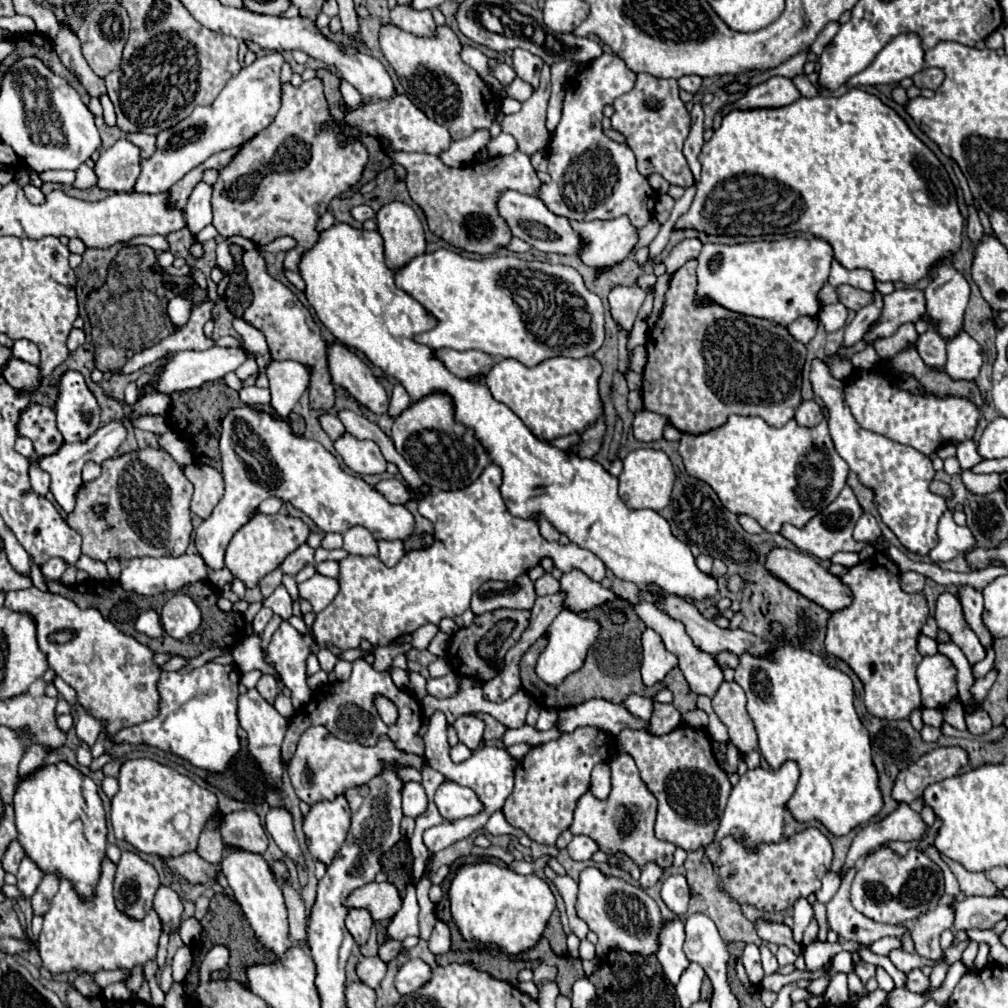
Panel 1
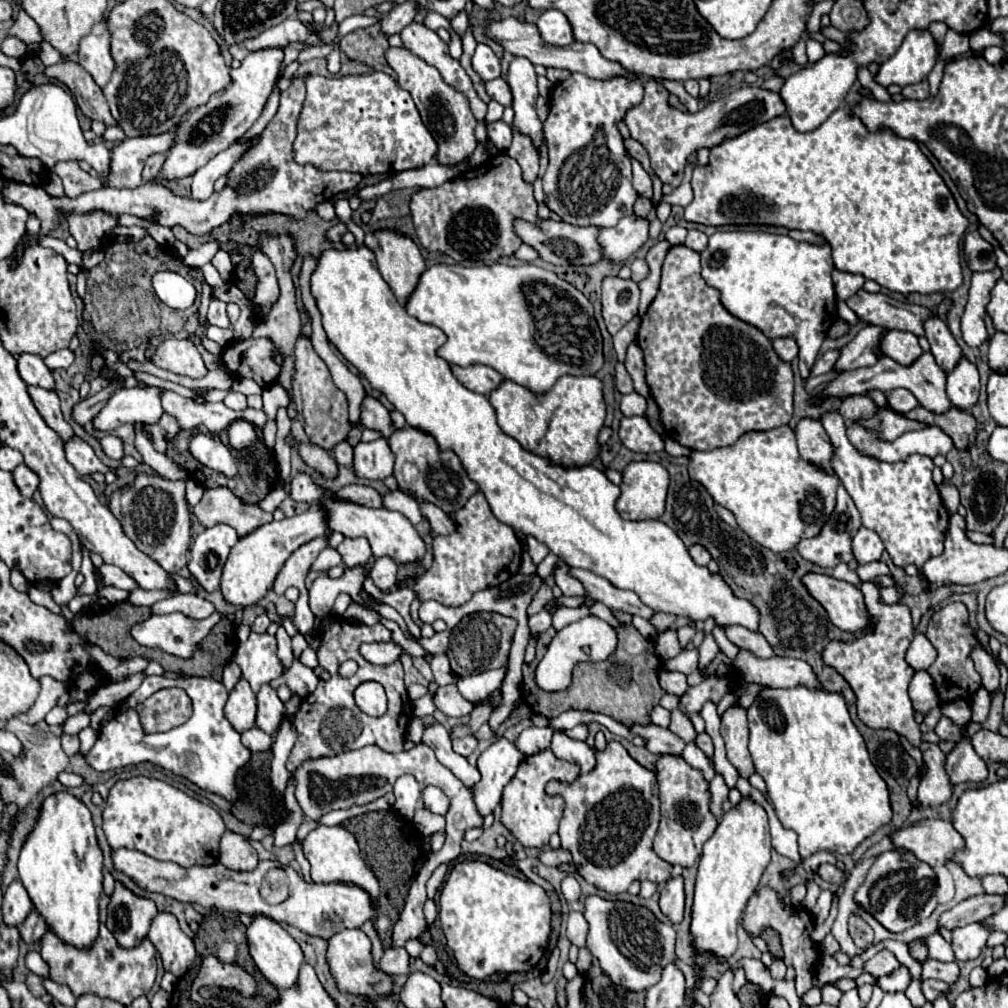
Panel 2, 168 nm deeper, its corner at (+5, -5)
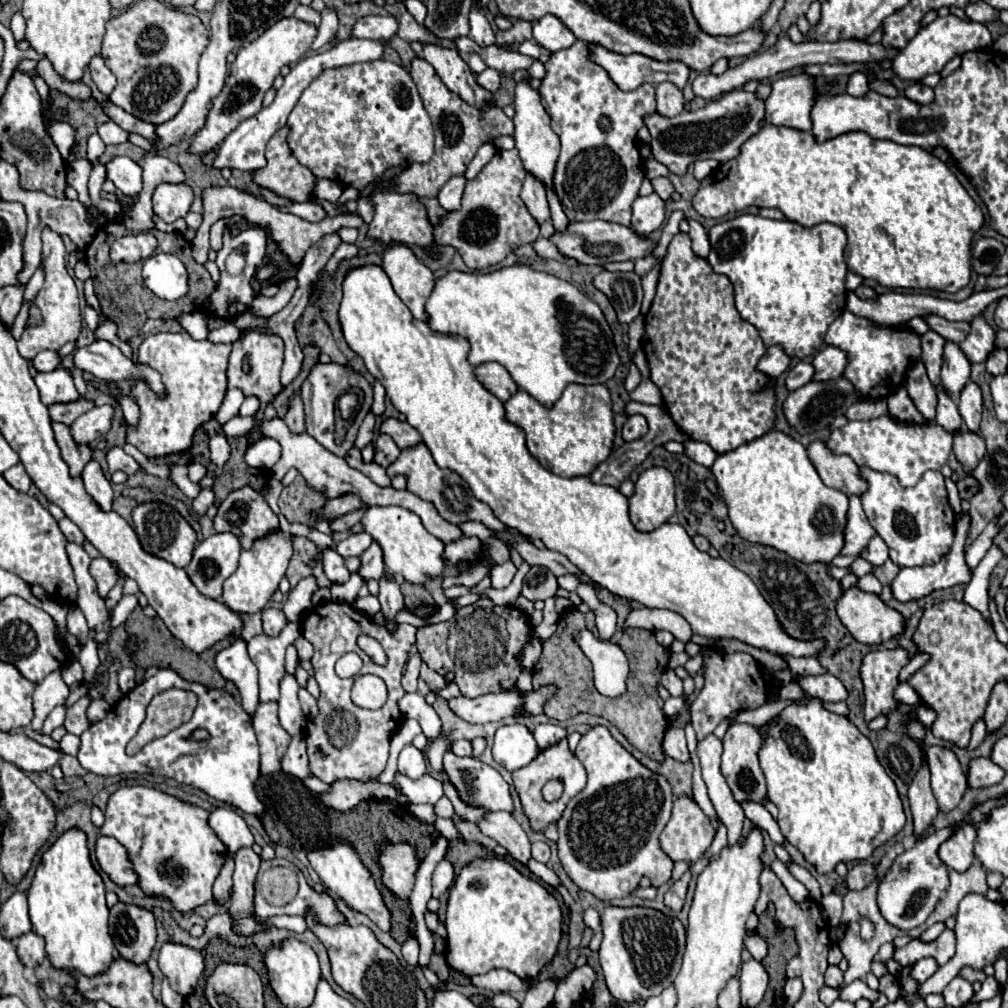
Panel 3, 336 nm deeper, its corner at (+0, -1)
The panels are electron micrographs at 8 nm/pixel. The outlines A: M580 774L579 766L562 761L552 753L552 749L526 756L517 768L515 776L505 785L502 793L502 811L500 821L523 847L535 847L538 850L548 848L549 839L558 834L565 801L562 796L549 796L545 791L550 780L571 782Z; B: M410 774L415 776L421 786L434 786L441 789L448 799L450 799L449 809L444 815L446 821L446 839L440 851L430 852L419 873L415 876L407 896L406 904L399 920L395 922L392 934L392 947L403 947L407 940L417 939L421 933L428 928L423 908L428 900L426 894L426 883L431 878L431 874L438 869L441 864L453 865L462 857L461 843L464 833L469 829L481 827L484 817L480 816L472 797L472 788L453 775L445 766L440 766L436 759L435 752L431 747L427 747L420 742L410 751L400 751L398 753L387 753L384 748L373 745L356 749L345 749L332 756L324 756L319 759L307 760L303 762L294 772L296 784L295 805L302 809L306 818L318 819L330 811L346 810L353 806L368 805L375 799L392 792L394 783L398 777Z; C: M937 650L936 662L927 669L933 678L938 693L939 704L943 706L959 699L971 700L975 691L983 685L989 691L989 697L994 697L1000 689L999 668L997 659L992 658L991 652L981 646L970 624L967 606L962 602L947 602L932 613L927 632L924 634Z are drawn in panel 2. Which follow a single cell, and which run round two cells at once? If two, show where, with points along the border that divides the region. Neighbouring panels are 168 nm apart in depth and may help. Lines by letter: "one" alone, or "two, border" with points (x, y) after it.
A: one
B: one
C: two, border (980, 646), (978, 645), (970, 653), (970, 659), (982, 684)

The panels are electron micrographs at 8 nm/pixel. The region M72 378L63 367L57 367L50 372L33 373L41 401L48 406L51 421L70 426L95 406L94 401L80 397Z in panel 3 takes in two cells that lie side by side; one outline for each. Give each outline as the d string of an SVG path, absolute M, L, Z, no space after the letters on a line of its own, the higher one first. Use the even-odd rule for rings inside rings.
M57 367L50 372L33 373L41 401L47 406L55 403L69 403L81 398L72 378L72 375L63 367Z
M78 398L69 403L55 403L48 406L51 421L63 422L72 426L72 423L81 417L83 413L94 407L94 401L85 398Z

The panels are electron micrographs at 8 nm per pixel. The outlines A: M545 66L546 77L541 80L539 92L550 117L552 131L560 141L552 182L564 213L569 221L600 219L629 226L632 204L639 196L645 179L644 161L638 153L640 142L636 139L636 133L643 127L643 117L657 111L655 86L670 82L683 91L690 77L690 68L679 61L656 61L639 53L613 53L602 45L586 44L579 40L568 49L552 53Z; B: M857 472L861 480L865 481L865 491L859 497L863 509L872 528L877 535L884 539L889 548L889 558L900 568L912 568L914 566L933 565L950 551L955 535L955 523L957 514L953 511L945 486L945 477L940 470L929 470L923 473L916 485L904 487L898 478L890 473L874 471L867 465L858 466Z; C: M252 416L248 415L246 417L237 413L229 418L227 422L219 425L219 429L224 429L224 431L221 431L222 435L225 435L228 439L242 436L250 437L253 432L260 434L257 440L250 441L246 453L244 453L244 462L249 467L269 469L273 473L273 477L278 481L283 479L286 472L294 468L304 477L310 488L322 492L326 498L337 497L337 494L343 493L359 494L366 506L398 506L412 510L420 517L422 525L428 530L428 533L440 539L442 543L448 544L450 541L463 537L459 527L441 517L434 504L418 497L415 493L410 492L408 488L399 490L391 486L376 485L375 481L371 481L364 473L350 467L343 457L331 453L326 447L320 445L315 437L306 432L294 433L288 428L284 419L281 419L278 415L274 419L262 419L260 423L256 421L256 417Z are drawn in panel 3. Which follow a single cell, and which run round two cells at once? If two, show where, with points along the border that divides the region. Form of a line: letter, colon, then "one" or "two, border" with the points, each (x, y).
A: two, border (589, 44), (587, 58), (598, 64), (622, 90), (634, 90), (644, 82), (655, 85)
B: one
C: two, border (260, 435), (267, 435), (280, 445), (279, 458), (271, 469)

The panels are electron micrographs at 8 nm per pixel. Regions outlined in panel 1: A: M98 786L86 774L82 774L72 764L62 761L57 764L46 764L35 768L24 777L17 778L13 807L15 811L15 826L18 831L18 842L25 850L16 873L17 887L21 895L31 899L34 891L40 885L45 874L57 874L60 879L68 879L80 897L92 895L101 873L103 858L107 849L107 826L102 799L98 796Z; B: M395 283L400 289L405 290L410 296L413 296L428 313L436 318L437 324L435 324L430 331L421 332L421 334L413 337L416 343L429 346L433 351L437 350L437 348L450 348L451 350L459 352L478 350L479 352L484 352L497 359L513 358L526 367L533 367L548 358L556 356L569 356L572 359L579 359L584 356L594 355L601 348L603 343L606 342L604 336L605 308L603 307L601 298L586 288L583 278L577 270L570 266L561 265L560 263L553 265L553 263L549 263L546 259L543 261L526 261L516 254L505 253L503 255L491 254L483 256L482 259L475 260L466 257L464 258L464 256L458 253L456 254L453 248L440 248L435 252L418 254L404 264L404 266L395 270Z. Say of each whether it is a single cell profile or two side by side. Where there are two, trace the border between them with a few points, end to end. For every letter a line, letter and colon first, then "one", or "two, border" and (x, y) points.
A: two, border (25, 855), (35, 863), (45, 873)
B: one

